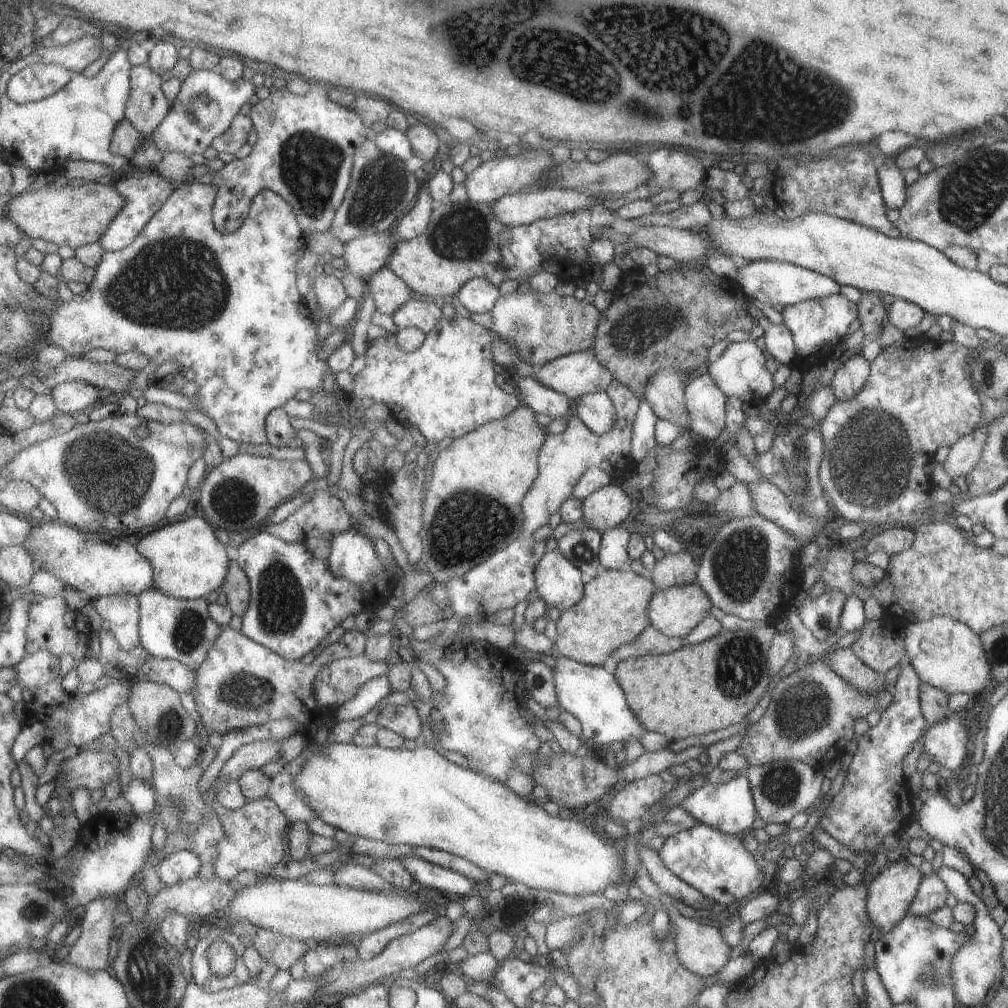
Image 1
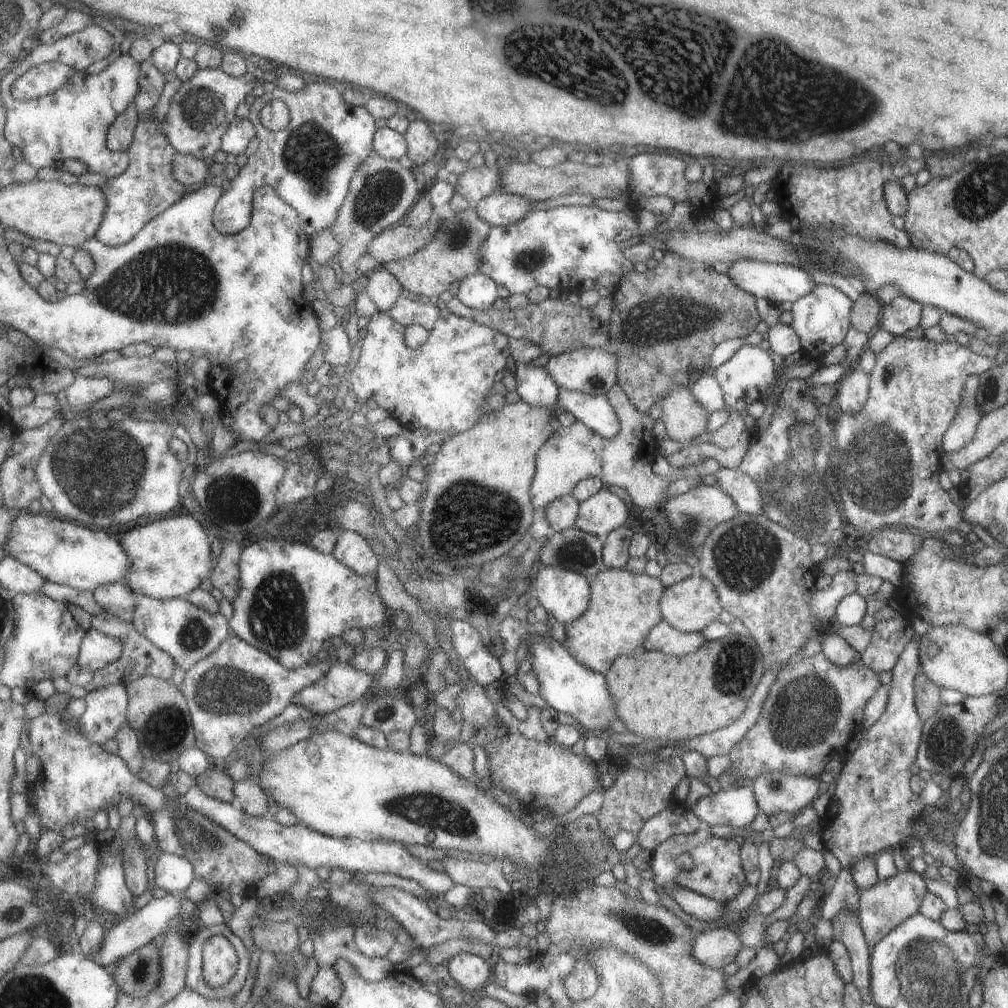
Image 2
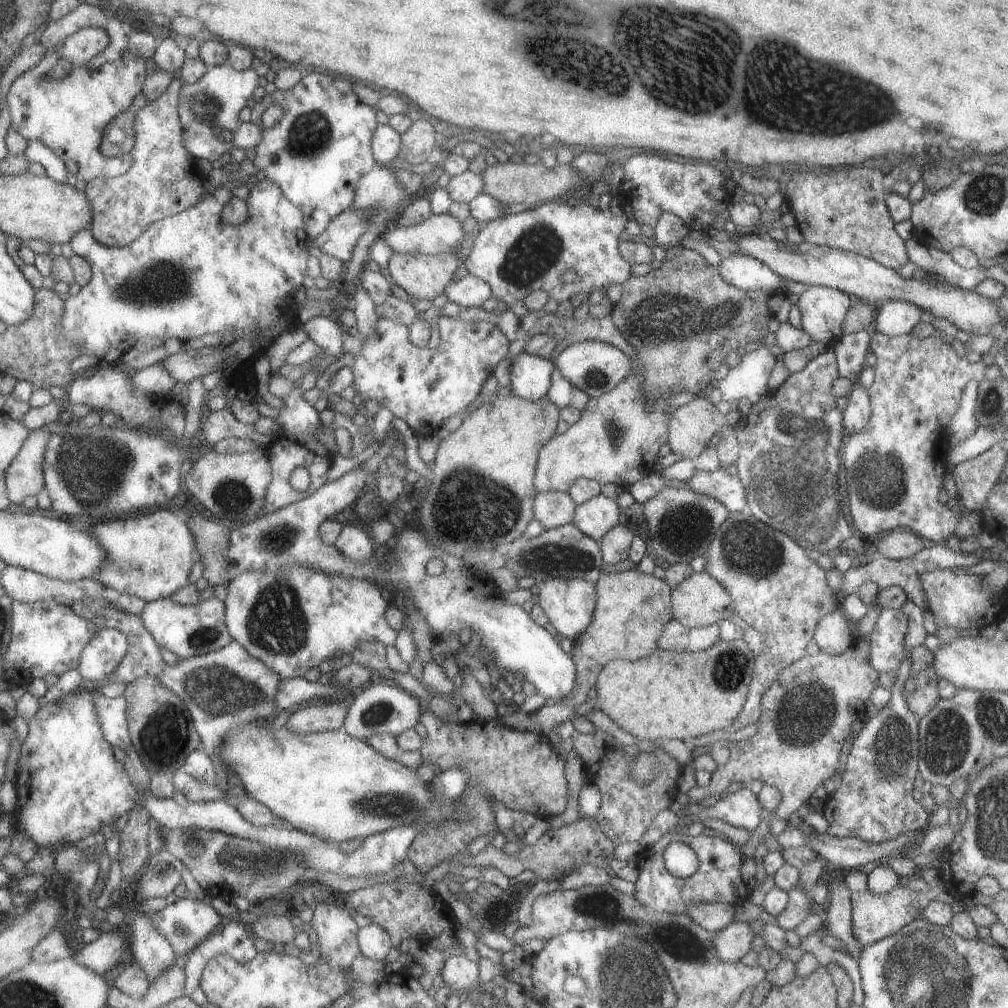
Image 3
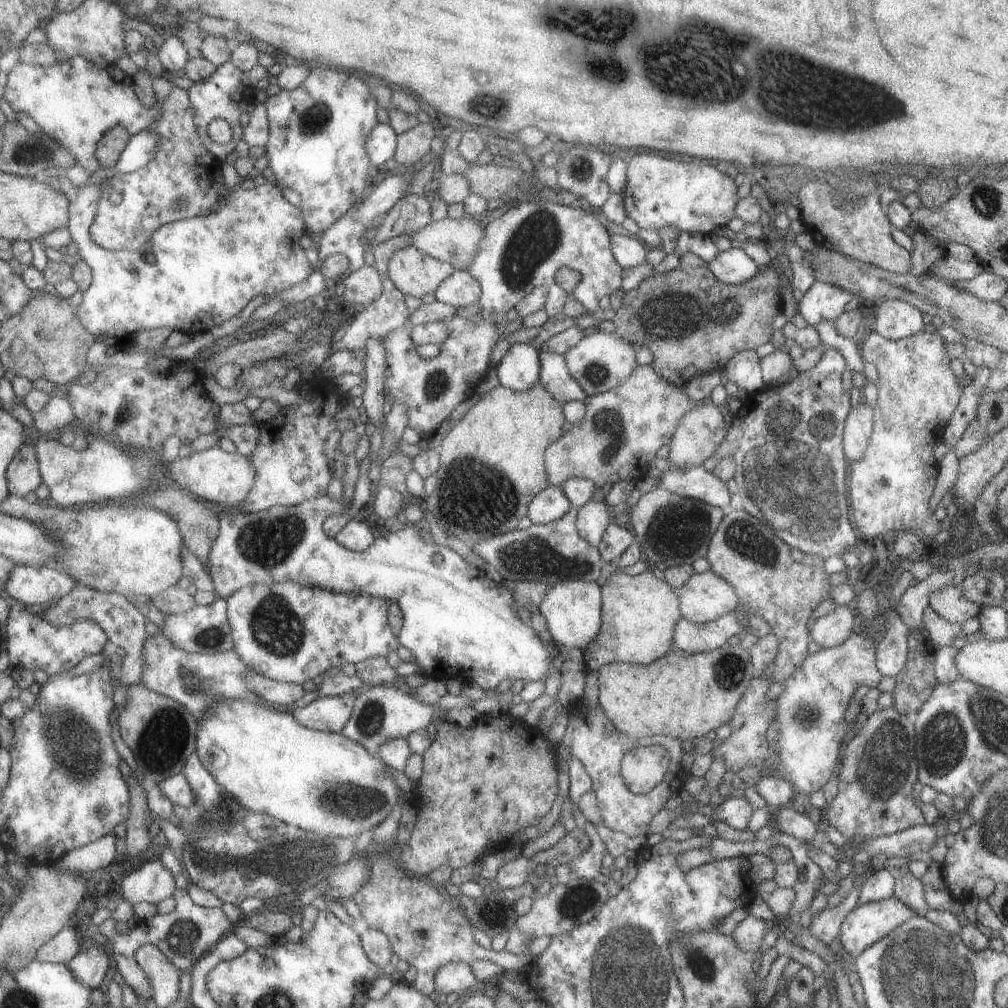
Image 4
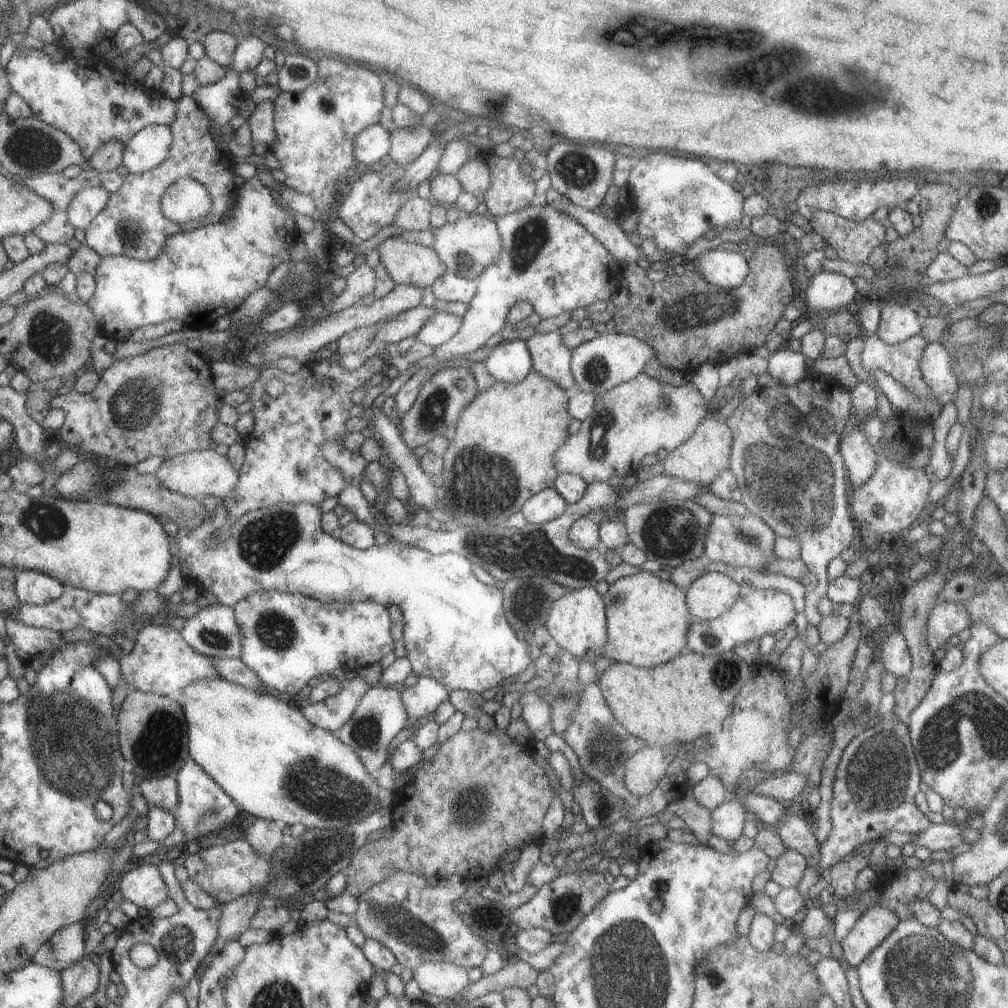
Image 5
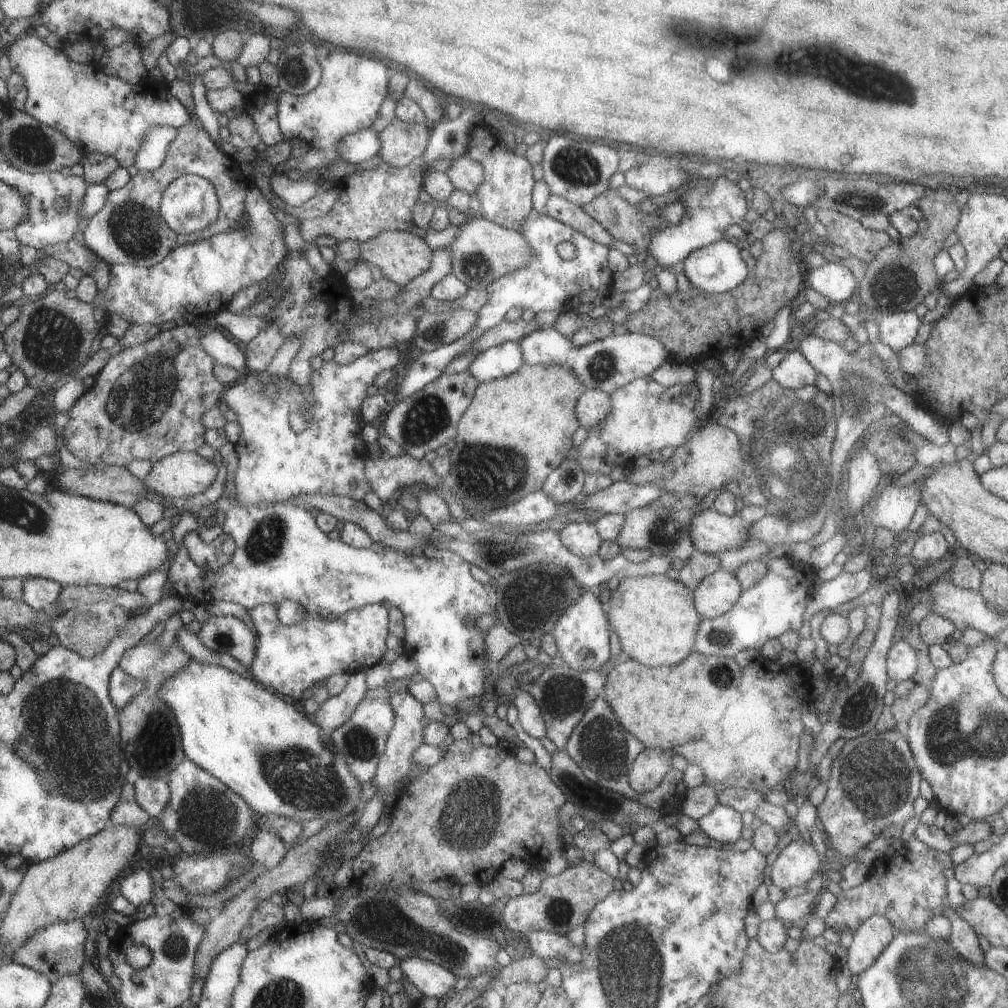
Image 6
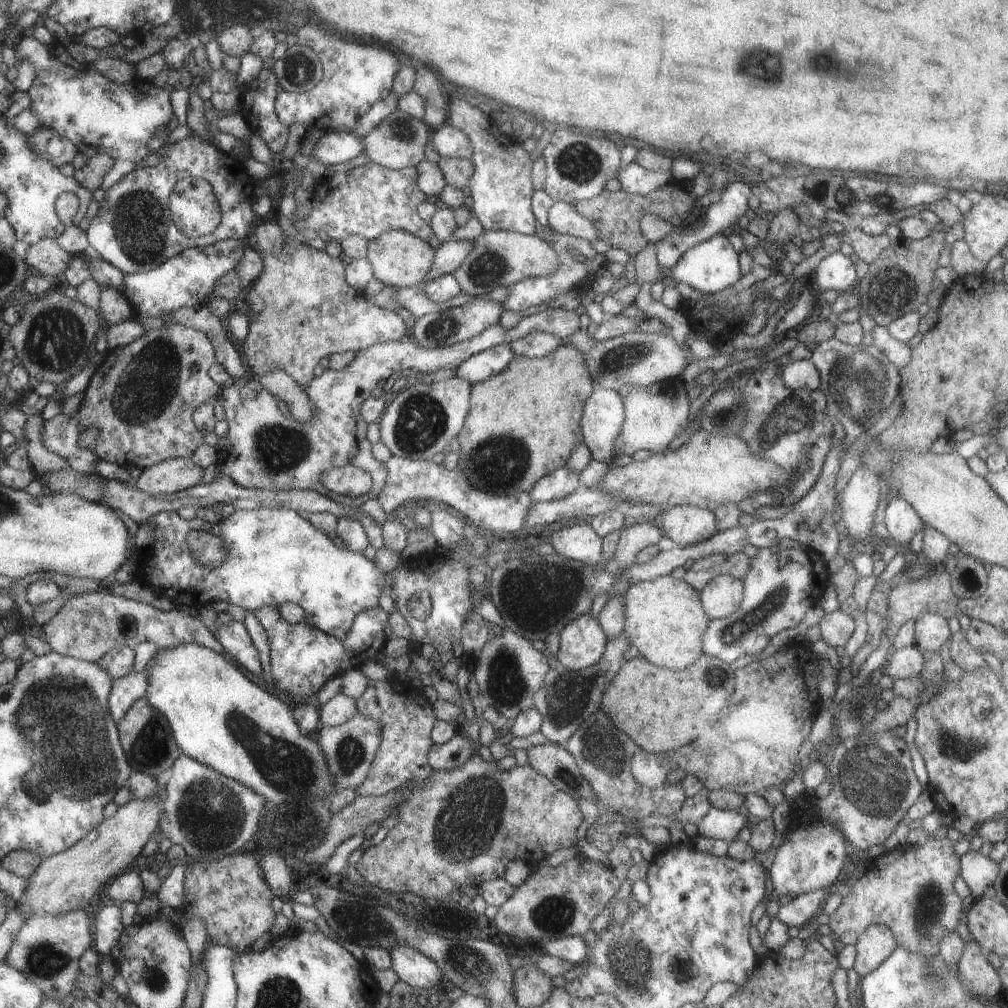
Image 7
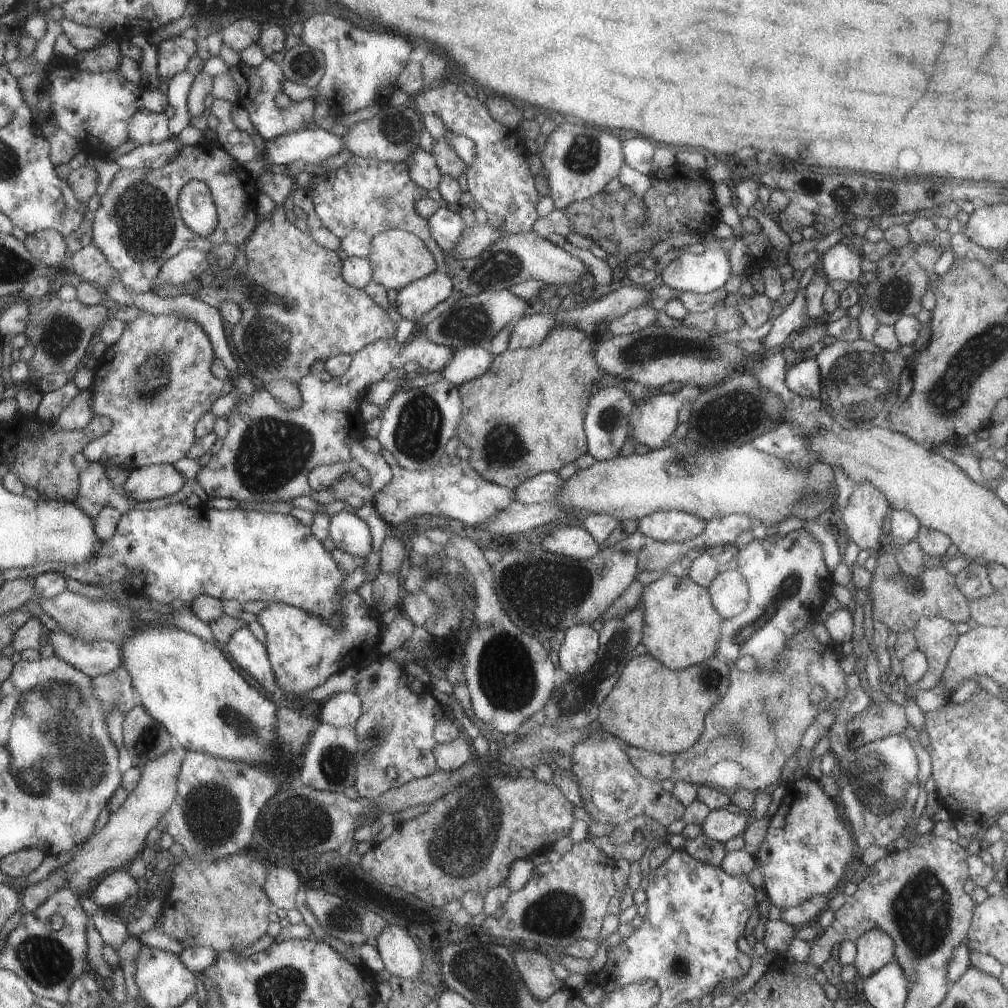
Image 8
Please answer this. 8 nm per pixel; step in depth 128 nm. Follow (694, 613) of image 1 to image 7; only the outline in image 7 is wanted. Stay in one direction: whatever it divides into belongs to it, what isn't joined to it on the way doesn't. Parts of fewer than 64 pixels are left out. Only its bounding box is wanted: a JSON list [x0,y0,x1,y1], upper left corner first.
[700,574,743,619]

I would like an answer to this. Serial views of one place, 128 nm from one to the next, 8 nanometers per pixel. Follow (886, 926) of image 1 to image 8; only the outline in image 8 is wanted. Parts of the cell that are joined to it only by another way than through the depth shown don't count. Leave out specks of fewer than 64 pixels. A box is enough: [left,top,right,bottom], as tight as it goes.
[853,927,894,978]

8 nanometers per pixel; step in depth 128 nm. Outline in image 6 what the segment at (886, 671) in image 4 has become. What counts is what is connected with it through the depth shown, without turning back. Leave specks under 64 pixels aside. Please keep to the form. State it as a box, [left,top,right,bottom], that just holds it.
[886,638,917,683]

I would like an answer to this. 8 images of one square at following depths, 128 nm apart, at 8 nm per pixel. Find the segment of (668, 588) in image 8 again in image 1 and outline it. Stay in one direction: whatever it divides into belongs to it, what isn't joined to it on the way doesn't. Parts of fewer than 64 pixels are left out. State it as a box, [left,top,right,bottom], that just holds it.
[550,570,659,666]

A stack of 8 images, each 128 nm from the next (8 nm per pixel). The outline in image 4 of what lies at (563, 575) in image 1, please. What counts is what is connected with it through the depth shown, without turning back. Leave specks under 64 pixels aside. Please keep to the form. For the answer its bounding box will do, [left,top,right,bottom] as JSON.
[538,581,601,650]

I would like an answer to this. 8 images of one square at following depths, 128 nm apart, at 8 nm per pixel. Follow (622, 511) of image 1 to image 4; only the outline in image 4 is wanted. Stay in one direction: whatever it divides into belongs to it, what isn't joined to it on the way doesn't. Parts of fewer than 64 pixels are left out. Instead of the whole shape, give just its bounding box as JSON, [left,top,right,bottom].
[577,499,608,547]

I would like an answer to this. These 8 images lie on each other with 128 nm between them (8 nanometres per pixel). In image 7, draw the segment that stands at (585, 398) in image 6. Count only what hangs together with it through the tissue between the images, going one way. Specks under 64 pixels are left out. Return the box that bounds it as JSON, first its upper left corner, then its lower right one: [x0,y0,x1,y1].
[581,386,625,464]

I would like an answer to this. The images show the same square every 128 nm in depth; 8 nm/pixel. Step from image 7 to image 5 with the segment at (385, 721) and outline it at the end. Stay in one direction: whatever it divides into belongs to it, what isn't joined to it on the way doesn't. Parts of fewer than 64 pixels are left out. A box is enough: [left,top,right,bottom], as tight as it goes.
[401,677,451,737]

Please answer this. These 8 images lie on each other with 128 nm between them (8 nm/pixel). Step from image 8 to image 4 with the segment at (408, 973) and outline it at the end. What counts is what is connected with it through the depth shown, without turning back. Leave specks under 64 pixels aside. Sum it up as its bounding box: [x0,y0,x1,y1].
[435,961,480,999]

